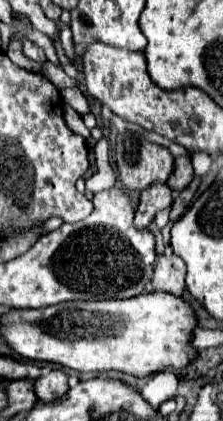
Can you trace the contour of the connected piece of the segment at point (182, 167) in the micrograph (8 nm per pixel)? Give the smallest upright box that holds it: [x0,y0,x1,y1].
[166,157,194,197]

